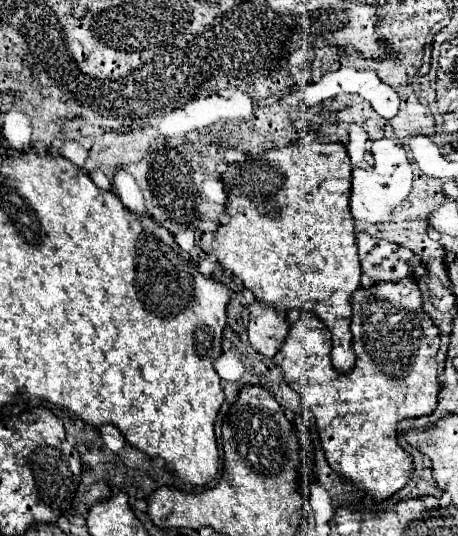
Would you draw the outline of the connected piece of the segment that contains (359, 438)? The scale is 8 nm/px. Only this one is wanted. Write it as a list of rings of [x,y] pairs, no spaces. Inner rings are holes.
[[[412,280],[376,284],[370,292],[358,290],[352,296],[352,310],[354,314],[350,328],[354,334],[356,366],[350,374],[340,374],[332,368],[326,328],[310,312],[302,312],[300,320],[290,328],[282,346],[284,362],[280,368],[284,382],[298,392],[302,405],[310,408],[310,412],[314,414],[316,428],[330,468],[340,478],[350,480],[370,498],[382,502],[400,488],[404,488],[414,474],[412,456],[398,444],[396,438],[398,424],[410,418],[428,416],[436,410],[436,396],[438,396],[436,354],[440,348],[440,332],[436,324],[430,320],[430,316],[422,310],[420,290]]]

